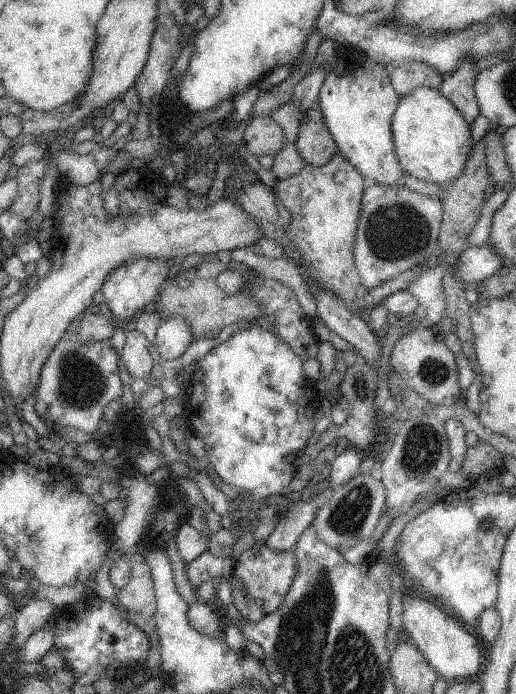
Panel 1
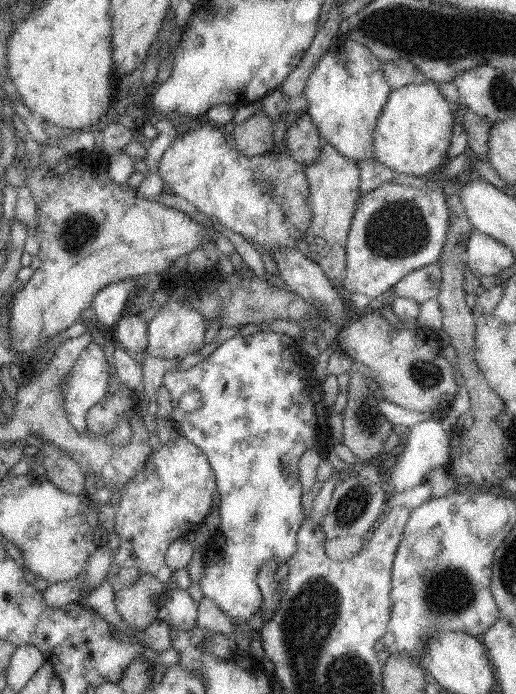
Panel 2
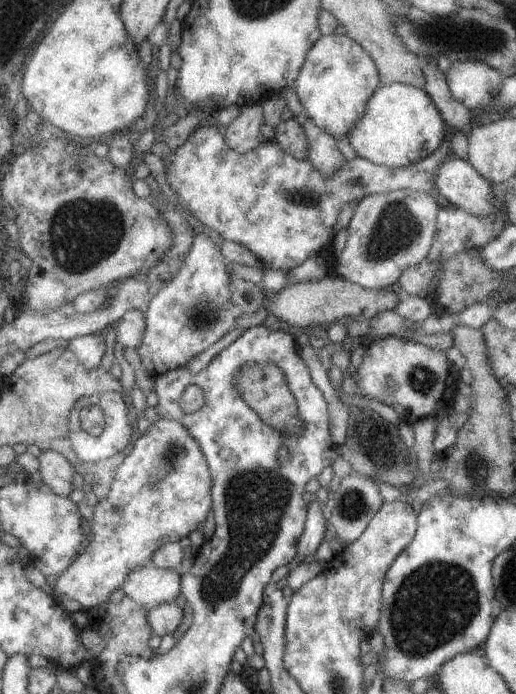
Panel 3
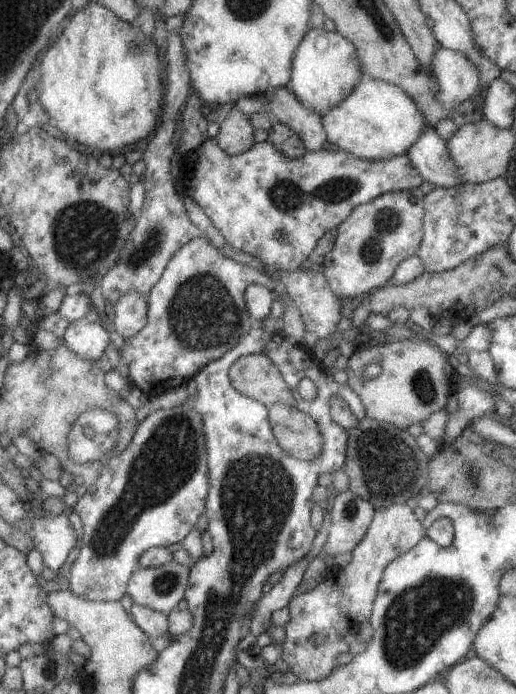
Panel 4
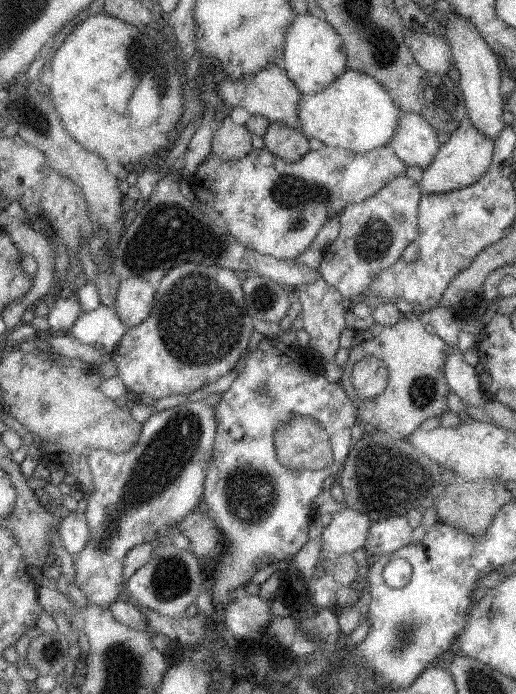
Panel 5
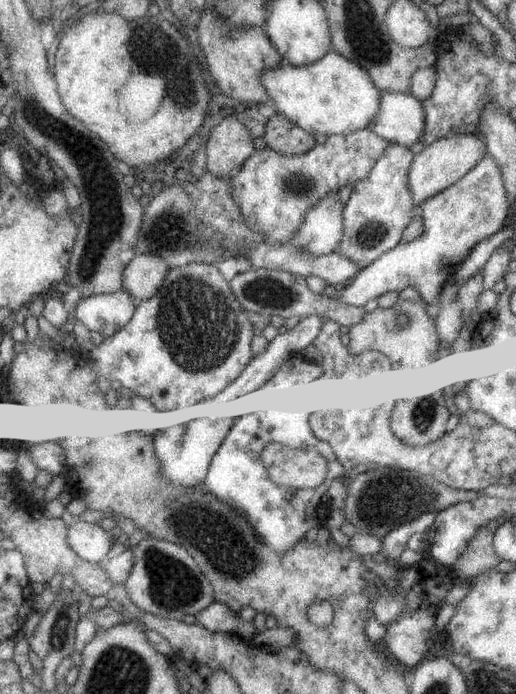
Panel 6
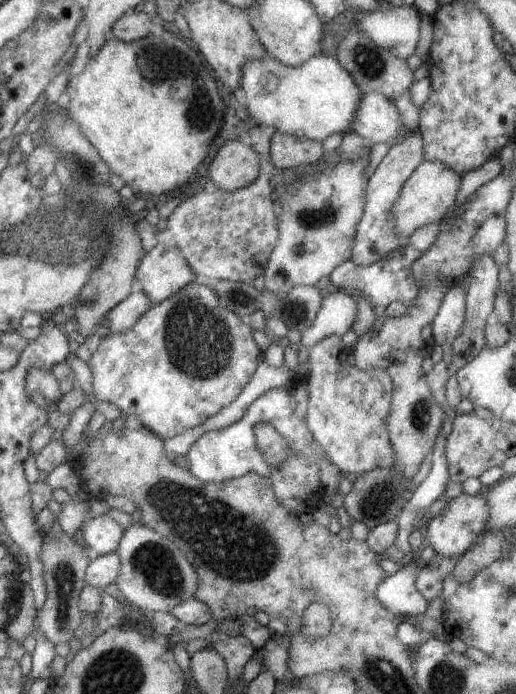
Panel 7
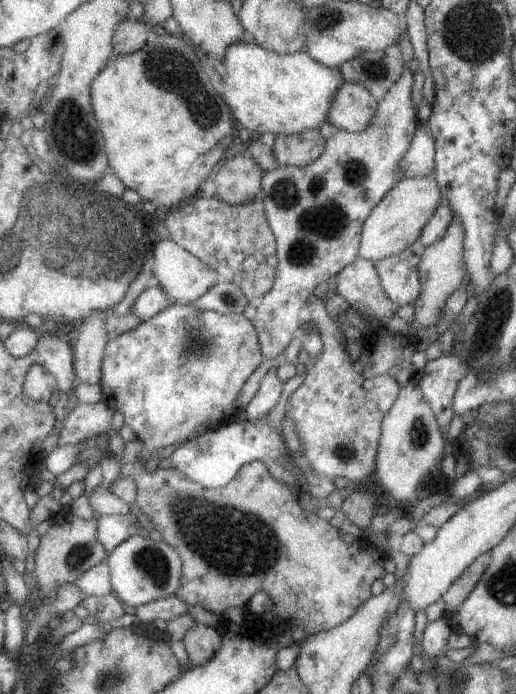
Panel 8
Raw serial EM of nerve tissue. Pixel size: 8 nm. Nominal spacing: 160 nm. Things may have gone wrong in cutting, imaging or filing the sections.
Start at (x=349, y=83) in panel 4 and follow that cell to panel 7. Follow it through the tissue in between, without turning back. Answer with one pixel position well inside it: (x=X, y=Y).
(x=288, y=27)

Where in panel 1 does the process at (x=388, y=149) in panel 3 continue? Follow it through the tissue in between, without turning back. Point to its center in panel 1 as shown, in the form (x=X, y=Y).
(x=432, y=141)

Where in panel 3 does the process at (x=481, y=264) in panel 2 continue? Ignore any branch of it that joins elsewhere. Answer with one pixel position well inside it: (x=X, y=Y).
(x=515, y=245)

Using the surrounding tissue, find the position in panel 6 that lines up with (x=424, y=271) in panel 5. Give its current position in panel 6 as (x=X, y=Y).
(x=422, y=257)

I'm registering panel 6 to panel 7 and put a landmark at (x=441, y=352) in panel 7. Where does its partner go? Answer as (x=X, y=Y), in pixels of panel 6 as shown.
(x=439, y=339)

